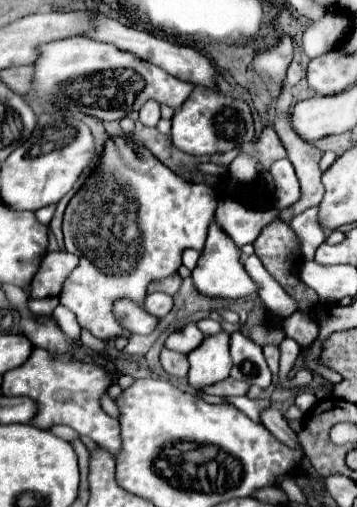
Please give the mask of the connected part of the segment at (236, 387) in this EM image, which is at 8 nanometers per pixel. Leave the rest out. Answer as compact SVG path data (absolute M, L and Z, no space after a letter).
M227 377L227 379L221 381L219 385L205 387L205 393L221 395L221 397L229 397L229 395L245 395L247 389L249 389L247 383L241 383L241 381L235 381L235 379L231 379L231 377Z

